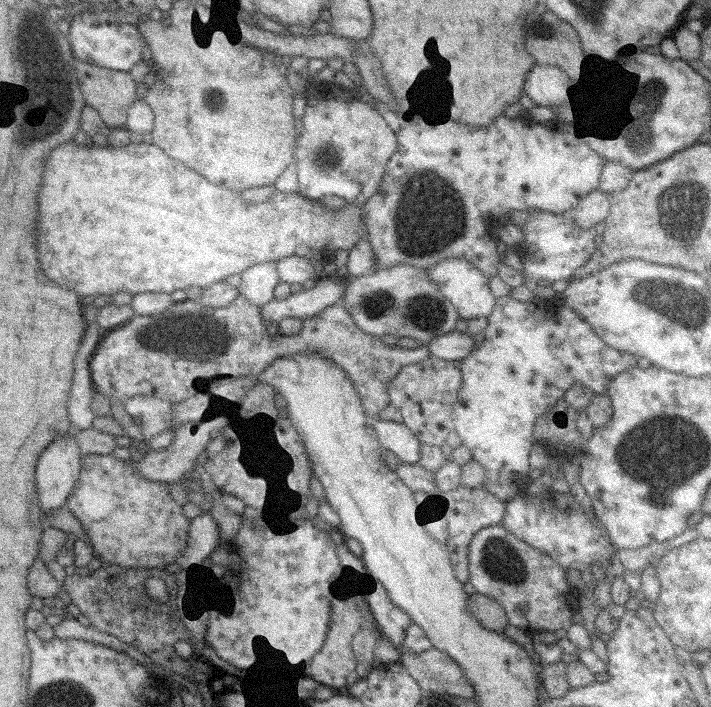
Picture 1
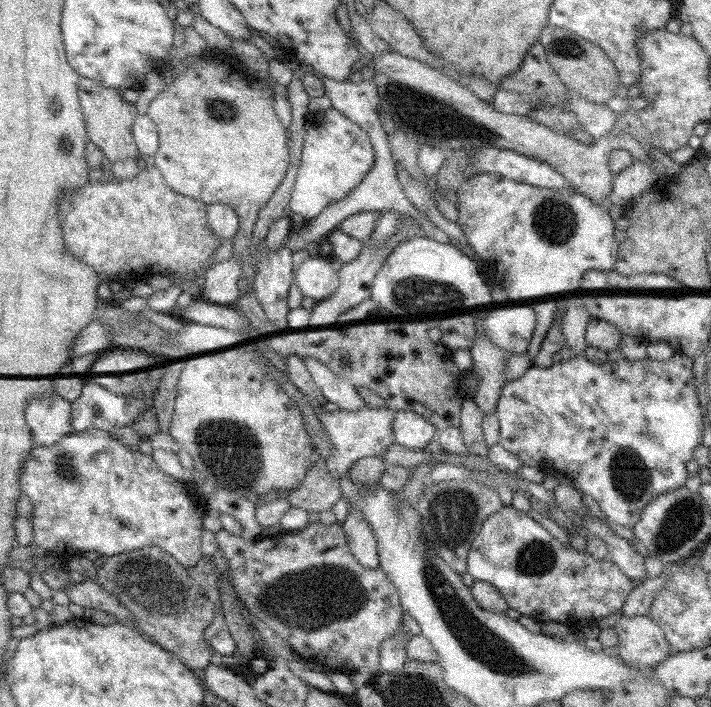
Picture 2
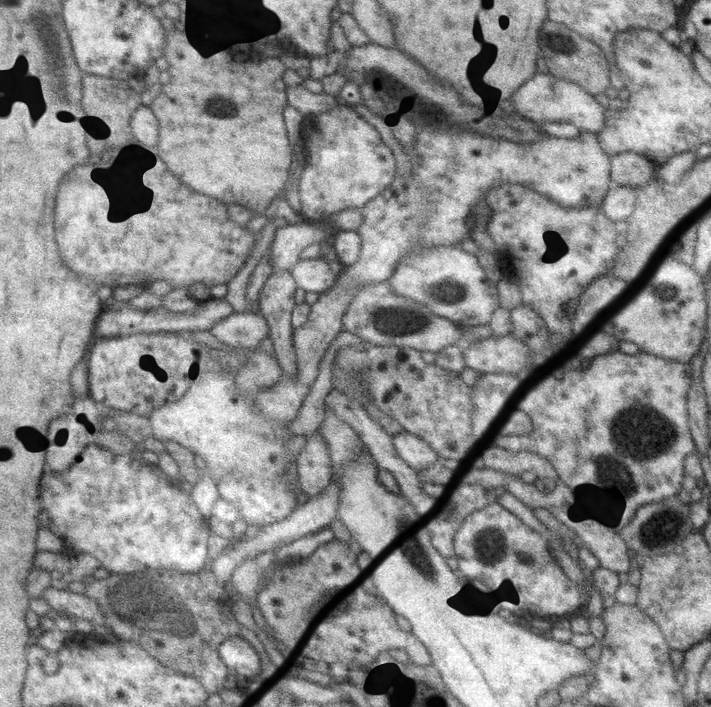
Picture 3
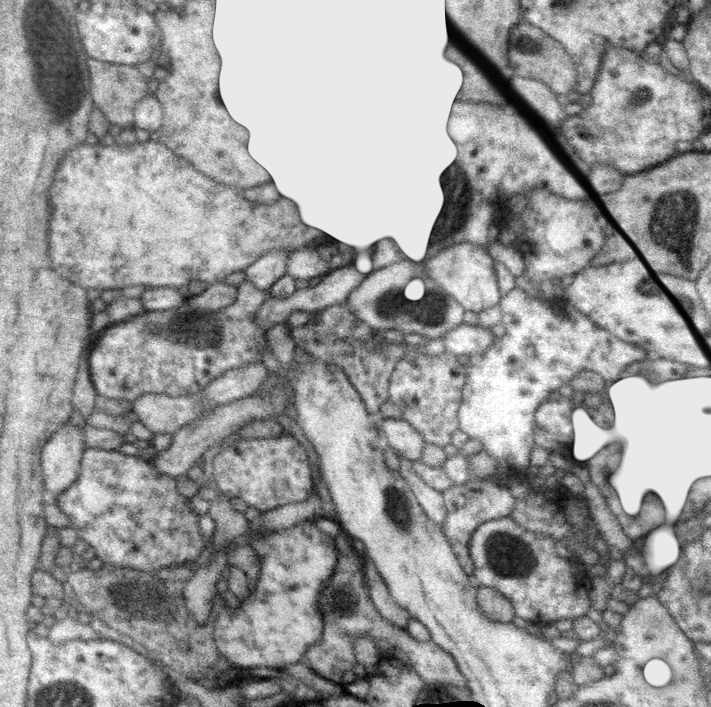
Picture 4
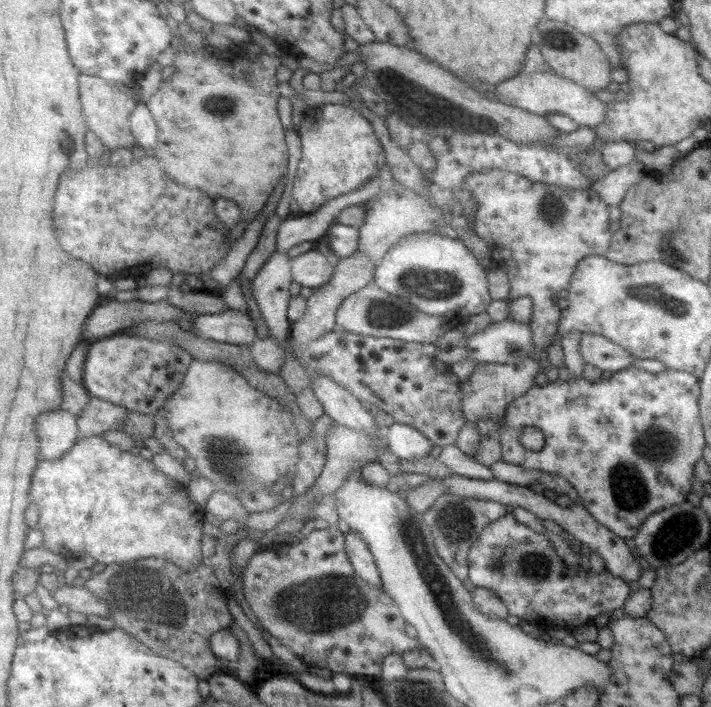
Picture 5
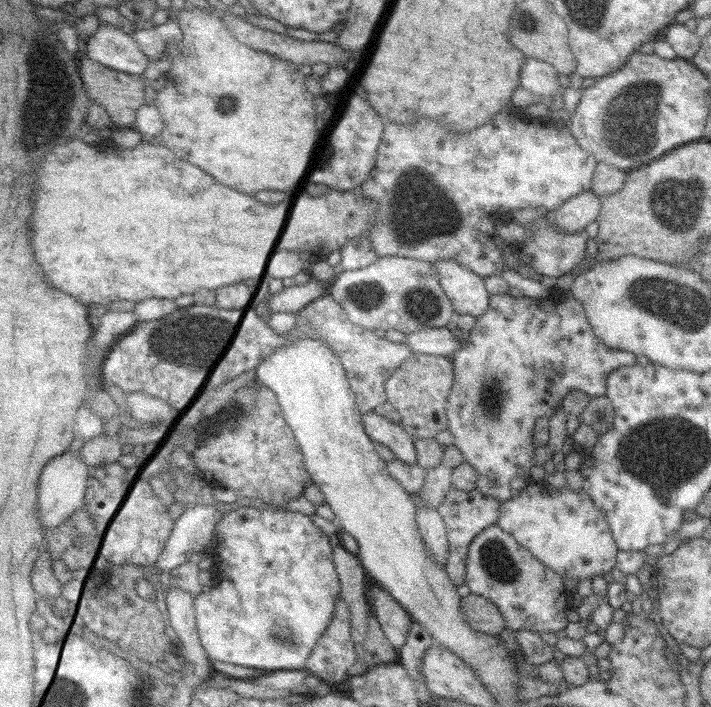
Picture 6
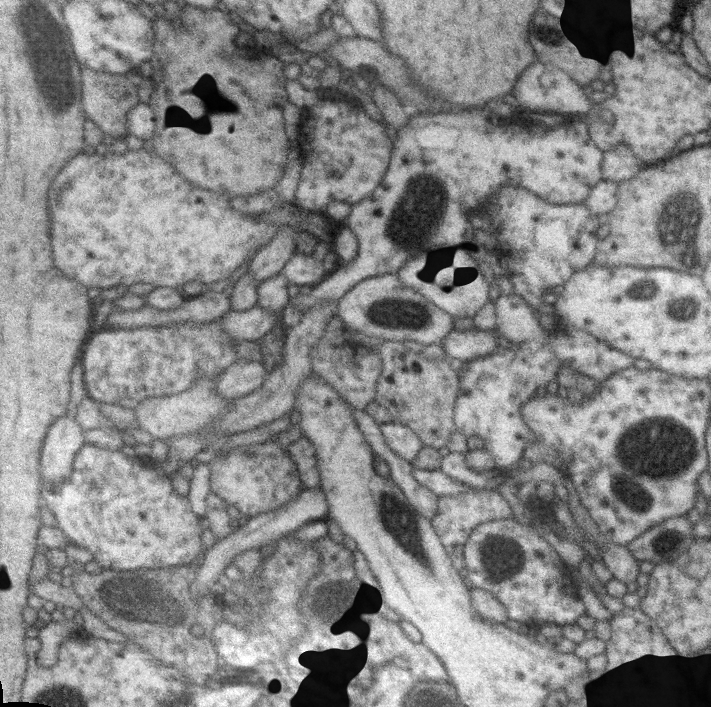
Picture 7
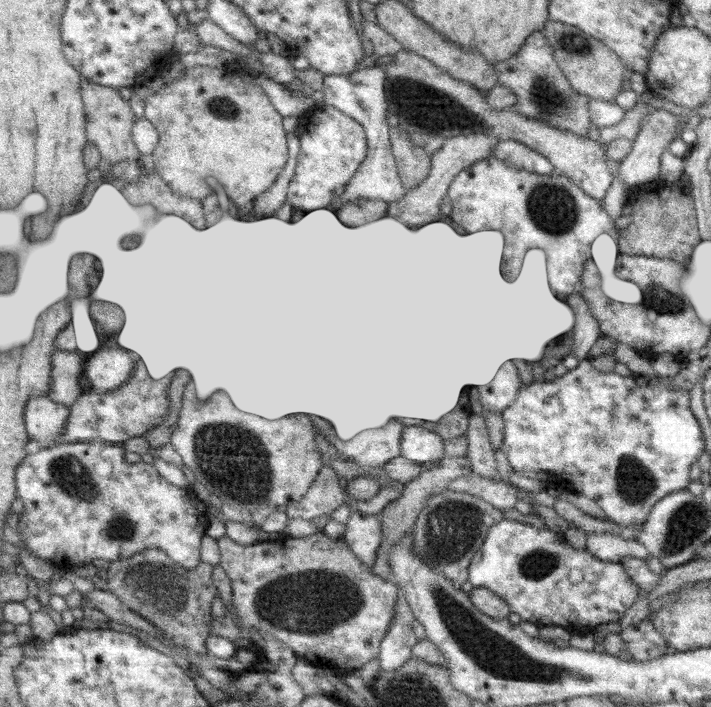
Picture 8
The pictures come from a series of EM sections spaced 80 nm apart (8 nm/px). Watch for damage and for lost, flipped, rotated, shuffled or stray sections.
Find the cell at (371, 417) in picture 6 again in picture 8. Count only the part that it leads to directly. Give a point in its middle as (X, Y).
(421, 446)

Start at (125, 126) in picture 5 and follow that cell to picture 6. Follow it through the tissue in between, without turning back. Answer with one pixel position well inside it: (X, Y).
(120, 95)

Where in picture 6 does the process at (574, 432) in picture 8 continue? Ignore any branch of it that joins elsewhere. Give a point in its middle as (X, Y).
(665, 448)

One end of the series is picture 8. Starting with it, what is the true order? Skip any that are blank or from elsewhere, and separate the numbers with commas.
8, 2, 5, 3, 7, 4, 1, 6

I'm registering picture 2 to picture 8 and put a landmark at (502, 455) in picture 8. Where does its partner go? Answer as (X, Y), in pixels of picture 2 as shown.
(500, 442)

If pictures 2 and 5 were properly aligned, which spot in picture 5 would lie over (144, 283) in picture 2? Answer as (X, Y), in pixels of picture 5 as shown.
(143, 273)

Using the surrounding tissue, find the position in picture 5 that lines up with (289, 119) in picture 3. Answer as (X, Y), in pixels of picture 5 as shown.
(285, 115)

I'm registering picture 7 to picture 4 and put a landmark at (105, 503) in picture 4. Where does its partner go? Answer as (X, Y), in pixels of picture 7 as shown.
(102, 505)

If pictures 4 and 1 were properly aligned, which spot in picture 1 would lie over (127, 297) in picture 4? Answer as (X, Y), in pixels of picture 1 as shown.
(123, 300)

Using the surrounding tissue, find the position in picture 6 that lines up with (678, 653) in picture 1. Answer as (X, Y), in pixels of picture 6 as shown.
(676, 652)

